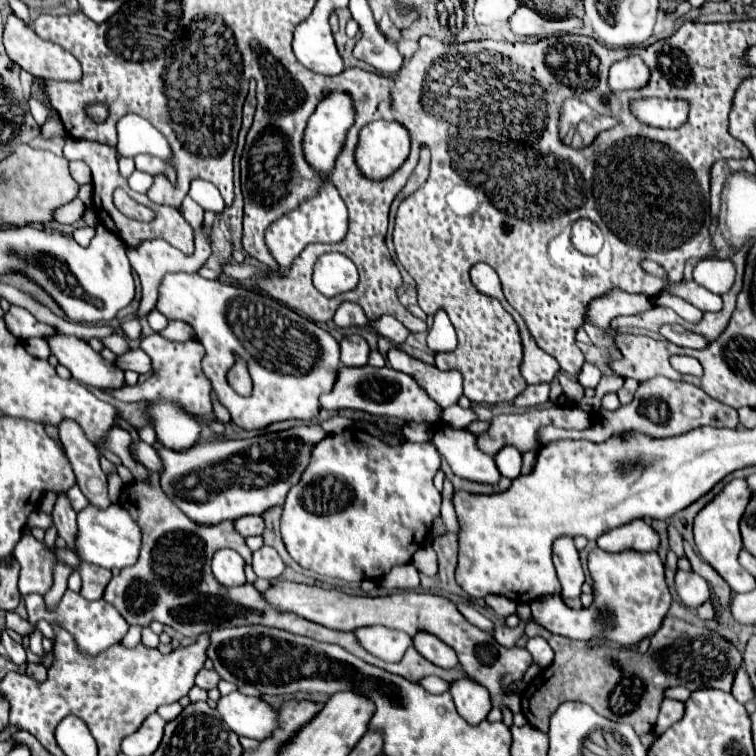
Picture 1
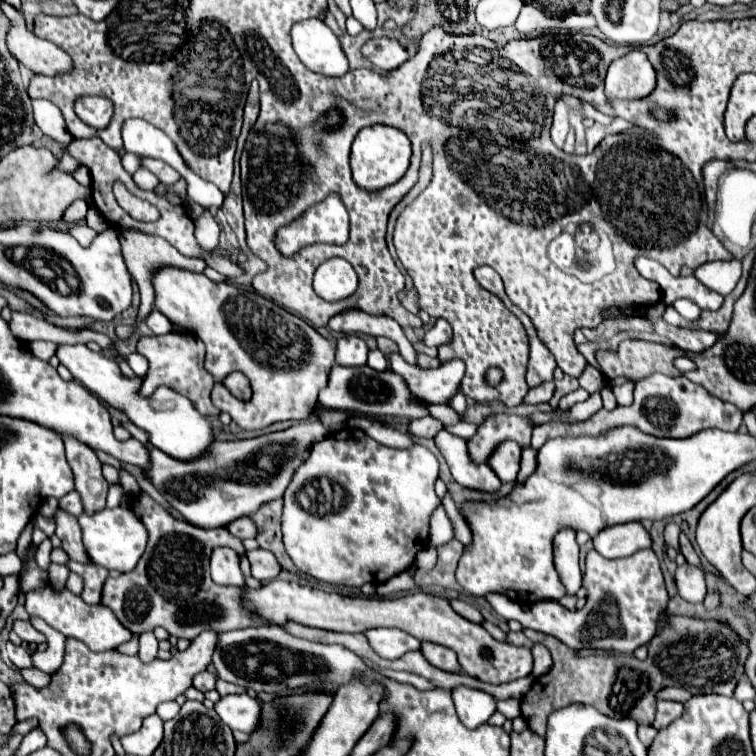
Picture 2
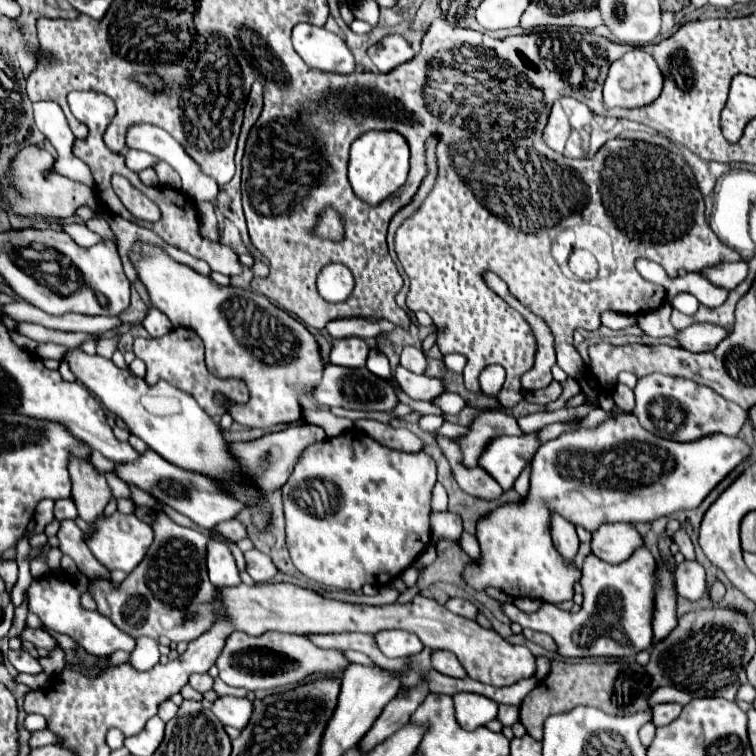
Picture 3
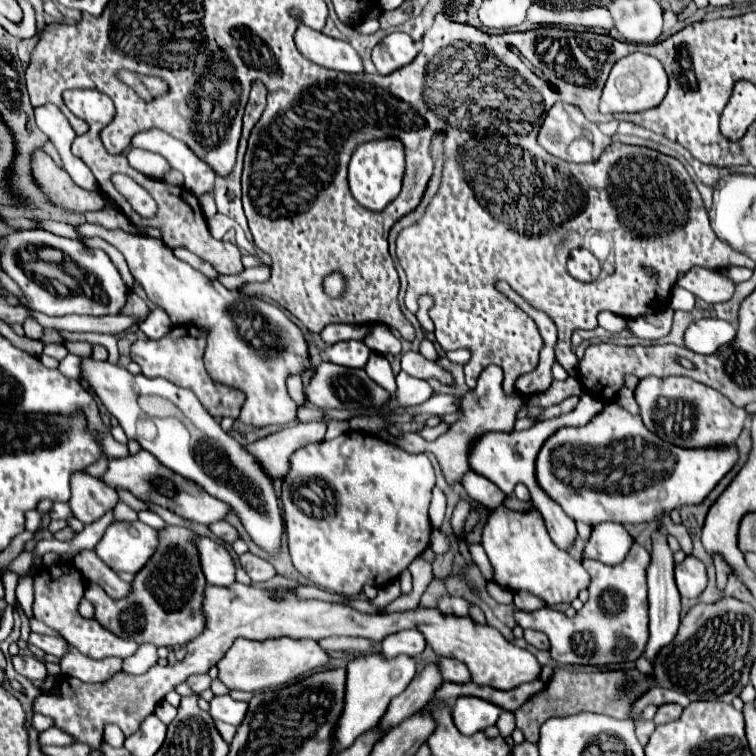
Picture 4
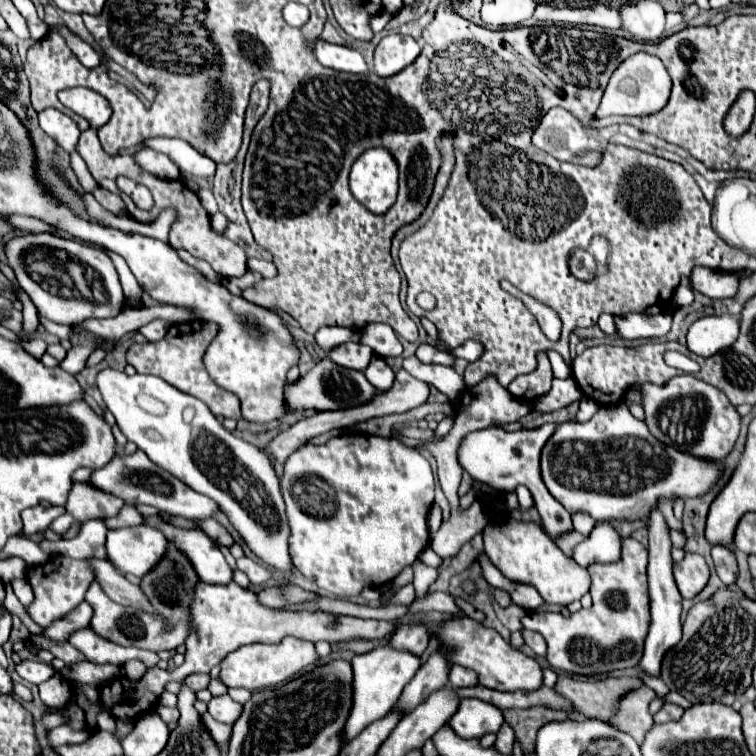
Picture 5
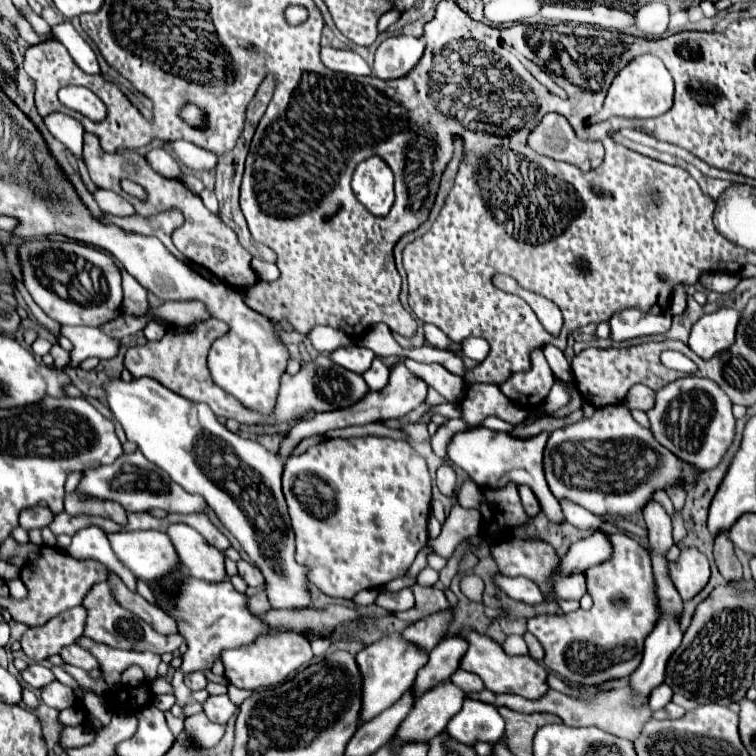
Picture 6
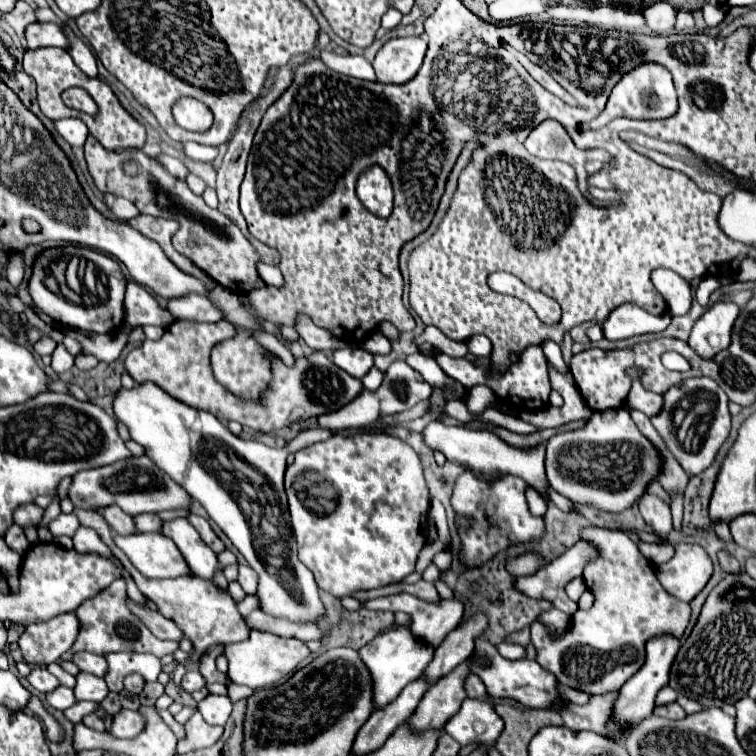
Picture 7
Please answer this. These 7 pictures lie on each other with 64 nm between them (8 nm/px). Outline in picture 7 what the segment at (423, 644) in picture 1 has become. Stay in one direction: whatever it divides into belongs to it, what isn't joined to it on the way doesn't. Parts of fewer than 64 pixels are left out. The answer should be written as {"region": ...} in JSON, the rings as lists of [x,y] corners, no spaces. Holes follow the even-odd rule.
{"region":[[[468,674],[468,676],[466,676],[464,688],[466,688],[466,694],[468,694],[470,698],[484,698],[484,696],[486,696],[484,682],[482,682],[476,674]]]}

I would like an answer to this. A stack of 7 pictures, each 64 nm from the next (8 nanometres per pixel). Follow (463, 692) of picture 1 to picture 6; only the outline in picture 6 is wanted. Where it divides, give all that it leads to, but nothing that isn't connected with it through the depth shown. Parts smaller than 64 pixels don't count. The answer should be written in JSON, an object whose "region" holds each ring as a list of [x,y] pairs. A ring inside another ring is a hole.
{"region":[[[466,698],[462,710],[448,722],[446,732],[454,740],[470,746],[480,740],[496,744],[504,734],[504,720],[492,704]]]}

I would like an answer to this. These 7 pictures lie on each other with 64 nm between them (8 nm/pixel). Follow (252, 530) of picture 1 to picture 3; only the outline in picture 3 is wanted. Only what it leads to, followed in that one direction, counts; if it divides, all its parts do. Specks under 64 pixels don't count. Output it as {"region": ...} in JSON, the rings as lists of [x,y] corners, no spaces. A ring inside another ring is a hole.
{"region":[[[230,520],[230,522],[218,524],[216,532],[220,532],[222,536],[226,536],[226,538],[230,538],[230,540],[234,540],[234,542],[240,542],[242,538],[246,538],[246,536],[248,536],[246,526],[244,526],[242,522],[238,522],[238,520]]]}

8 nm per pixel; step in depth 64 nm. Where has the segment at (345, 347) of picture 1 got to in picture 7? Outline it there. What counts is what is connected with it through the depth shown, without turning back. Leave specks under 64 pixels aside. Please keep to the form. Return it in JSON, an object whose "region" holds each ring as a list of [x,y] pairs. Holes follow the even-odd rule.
{"region":[[[342,348],[334,352],[332,362],[342,370],[346,370],[348,374],[362,378],[372,368],[374,356],[364,348]]]}

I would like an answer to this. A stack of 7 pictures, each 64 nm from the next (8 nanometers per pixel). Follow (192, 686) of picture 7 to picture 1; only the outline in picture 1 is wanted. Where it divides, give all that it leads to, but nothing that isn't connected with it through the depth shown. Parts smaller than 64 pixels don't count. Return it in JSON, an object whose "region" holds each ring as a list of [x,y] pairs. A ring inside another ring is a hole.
{"region":[[[202,668],[202,670],[198,672],[198,676],[196,676],[196,686],[204,688],[204,690],[212,690],[212,688],[216,688],[218,682],[220,682],[220,676],[218,676],[214,670],[206,670],[206,668]]]}

